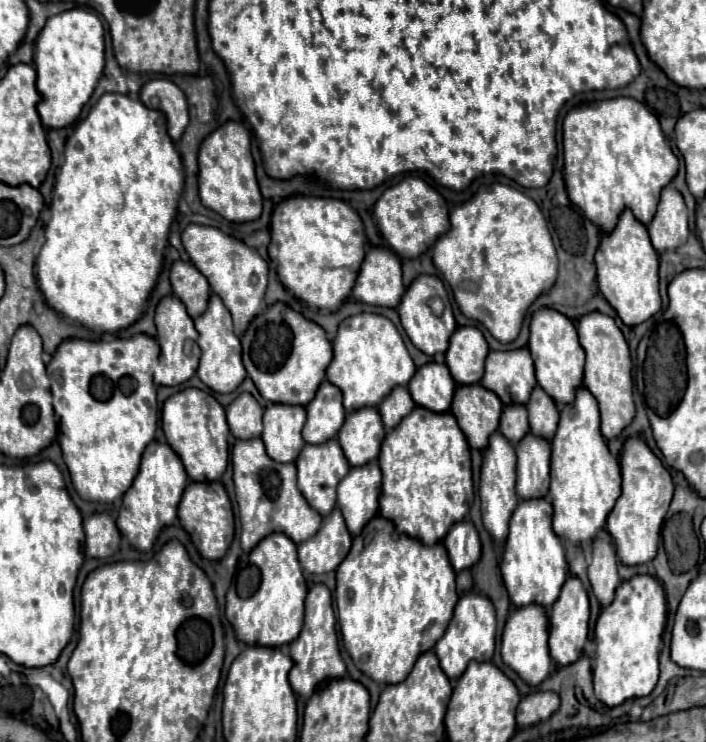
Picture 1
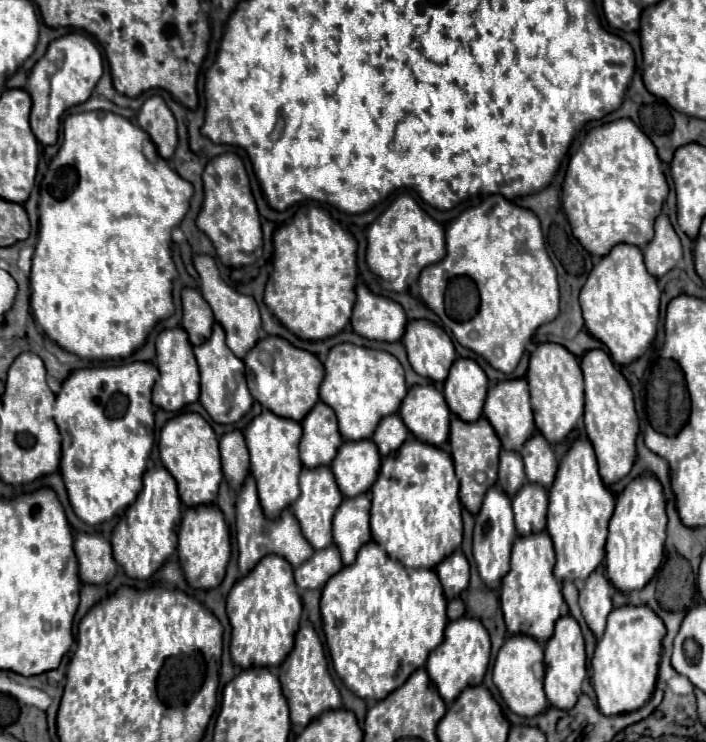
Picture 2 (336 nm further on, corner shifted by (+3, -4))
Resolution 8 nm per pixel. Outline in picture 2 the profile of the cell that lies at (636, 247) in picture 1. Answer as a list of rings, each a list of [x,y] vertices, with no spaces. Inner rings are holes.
[[[619,244],[591,270],[579,302],[583,308],[585,328],[599,338],[617,364],[637,360],[653,342],[659,320],[659,286],[657,278],[643,266],[643,254],[637,246]]]

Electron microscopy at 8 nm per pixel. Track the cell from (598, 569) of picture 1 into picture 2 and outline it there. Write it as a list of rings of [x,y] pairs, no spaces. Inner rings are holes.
[[[599,566],[595,572],[589,574],[583,590],[579,592],[579,606],[583,610],[587,626],[597,636],[597,640],[603,636],[607,616],[613,610],[611,596],[613,596],[613,586],[607,580],[605,570]]]

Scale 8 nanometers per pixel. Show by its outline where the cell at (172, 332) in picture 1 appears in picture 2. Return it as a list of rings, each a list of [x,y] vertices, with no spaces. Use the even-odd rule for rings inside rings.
[[[181,326],[163,330],[157,336],[157,368],[161,376],[159,376],[159,384],[153,386],[153,404],[155,406],[169,410],[169,412],[177,412],[185,404],[191,404],[199,398],[199,368],[197,368],[187,332]]]

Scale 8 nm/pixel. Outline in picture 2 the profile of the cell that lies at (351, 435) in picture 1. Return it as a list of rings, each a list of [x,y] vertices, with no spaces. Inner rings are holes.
[[[345,440],[335,456],[331,470],[341,492],[351,498],[355,494],[369,492],[381,466],[381,456],[375,442],[367,440]]]

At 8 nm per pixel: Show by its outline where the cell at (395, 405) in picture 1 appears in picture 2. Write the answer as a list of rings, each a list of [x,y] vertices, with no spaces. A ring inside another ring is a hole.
[[[389,414],[387,418],[381,418],[381,422],[379,422],[371,440],[377,444],[379,454],[387,456],[387,454],[395,452],[407,440],[407,436],[409,436],[409,430],[403,424],[401,416]]]

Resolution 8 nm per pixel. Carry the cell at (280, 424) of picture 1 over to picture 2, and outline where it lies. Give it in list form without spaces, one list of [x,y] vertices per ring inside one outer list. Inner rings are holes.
[[[263,410],[253,422],[245,428],[247,448],[251,454],[251,474],[257,480],[259,502],[267,516],[275,518],[279,512],[299,496],[299,472],[303,468],[299,460],[299,440],[301,440],[301,424],[289,418],[281,418],[271,414],[271,410]]]

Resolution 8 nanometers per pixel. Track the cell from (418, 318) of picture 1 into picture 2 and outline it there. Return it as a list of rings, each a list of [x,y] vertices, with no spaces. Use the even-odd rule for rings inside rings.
[[[409,320],[405,336],[403,336],[403,344],[407,350],[409,362],[417,374],[421,374],[433,382],[445,382],[449,366],[455,362],[457,356],[455,356],[455,348],[453,348],[449,334],[441,326],[429,322],[429,320]]]

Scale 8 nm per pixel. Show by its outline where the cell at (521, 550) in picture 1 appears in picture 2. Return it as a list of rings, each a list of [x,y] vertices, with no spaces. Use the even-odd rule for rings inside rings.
[[[547,532],[517,536],[511,552],[511,570],[501,582],[501,610],[509,634],[529,634],[539,642],[547,642],[551,638],[553,626],[563,608],[561,582],[553,576],[553,566],[555,552]]]

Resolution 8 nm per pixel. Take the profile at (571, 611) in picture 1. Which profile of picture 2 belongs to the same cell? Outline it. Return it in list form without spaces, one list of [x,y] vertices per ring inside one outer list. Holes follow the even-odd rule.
[[[571,614],[561,616],[555,624],[555,634],[545,644],[545,694],[549,698],[549,704],[561,710],[573,708],[577,696],[581,694],[581,684],[585,680],[585,674],[587,674],[587,664],[585,664],[585,642],[581,628]]]

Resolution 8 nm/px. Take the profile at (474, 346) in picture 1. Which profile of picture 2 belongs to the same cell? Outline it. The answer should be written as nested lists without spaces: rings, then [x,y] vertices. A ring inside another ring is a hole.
[[[457,358],[443,388],[451,412],[465,422],[475,422],[475,418],[479,418],[483,412],[487,384],[487,374],[475,360]]]

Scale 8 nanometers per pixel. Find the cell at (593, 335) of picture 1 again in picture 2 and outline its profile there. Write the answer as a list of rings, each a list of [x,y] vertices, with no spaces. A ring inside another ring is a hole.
[[[587,350],[581,356],[581,370],[585,376],[585,430],[595,448],[603,482],[615,484],[629,474],[635,462],[635,438],[639,434],[639,422],[633,392],[605,350]]]

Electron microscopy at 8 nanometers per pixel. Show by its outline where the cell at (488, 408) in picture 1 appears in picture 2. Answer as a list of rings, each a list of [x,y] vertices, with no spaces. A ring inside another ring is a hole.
[[[453,416],[451,430],[449,430],[449,446],[451,446],[451,456],[453,456],[453,462],[455,462],[457,478],[461,482],[459,498],[471,514],[477,514],[479,506],[483,502],[483,494],[497,482],[497,464],[499,464],[499,450],[501,450],[499,436],[495,434],[491,424],[483,416],[475,422],[463,422],[461,418]],[[479,474],[485,476],[483,484],[477,482]]]

